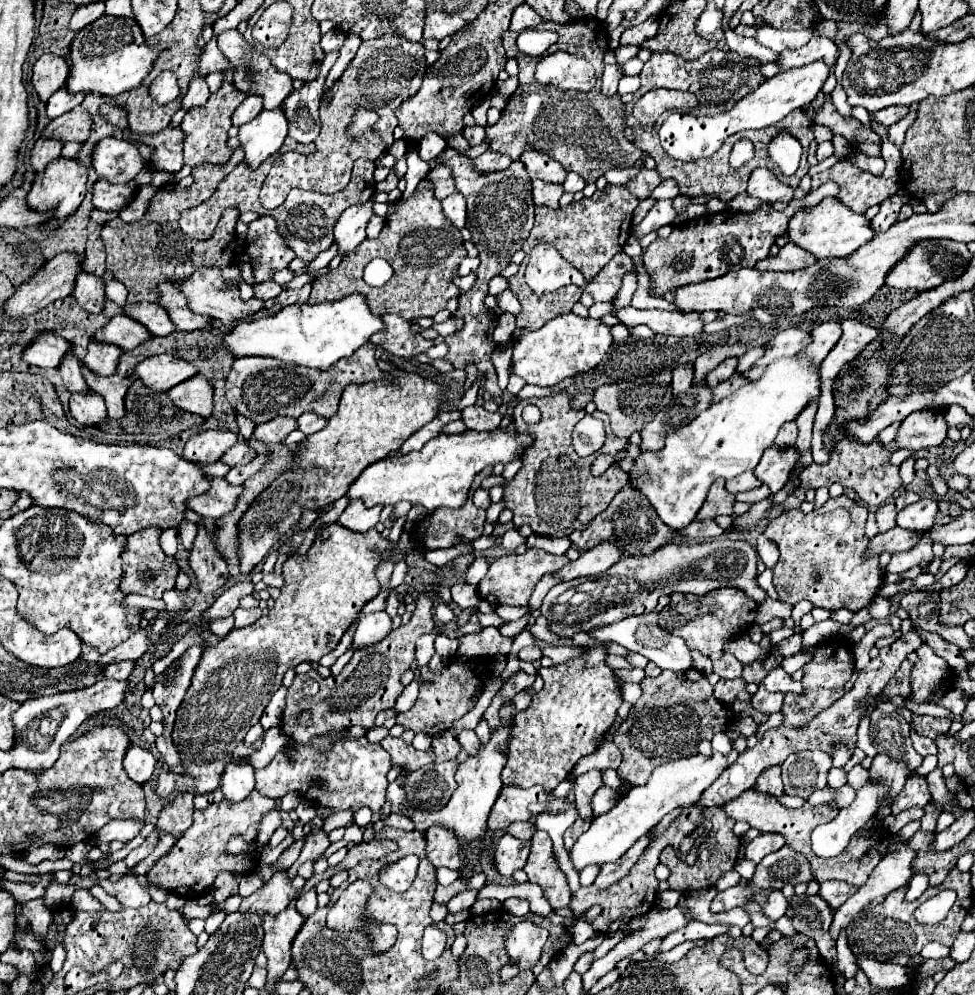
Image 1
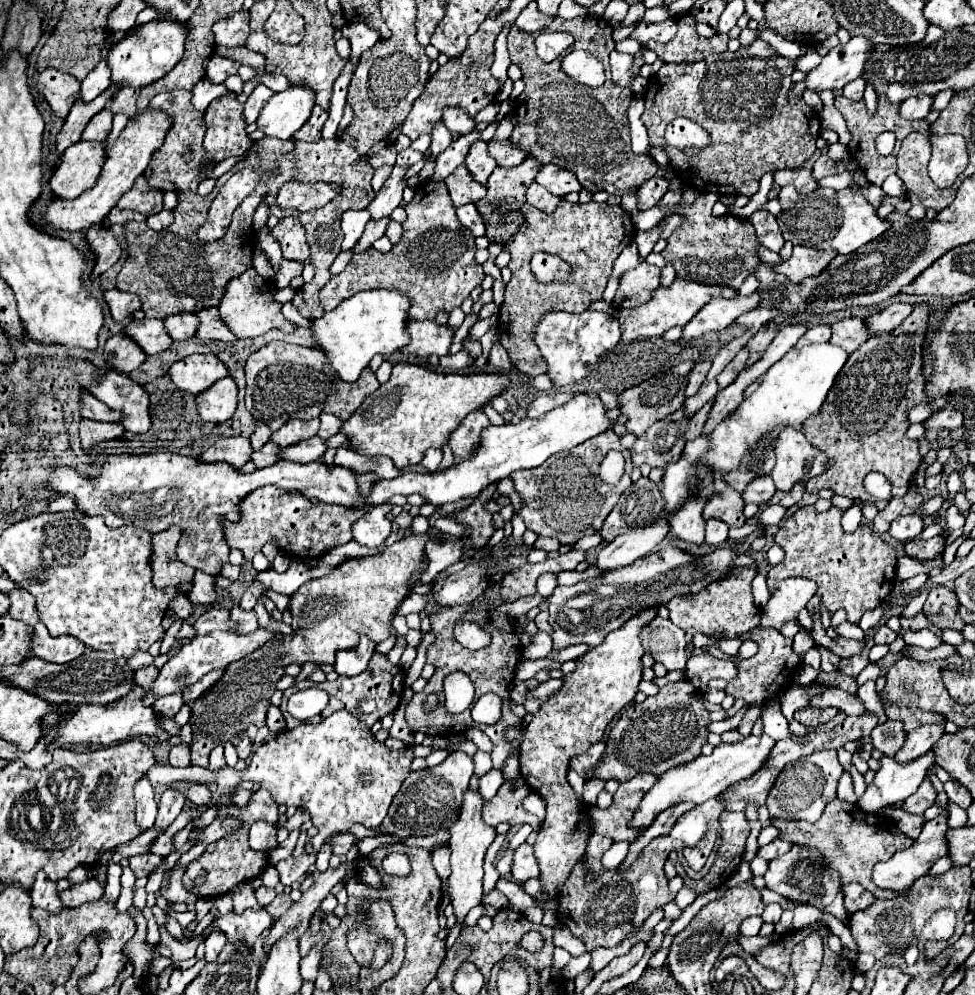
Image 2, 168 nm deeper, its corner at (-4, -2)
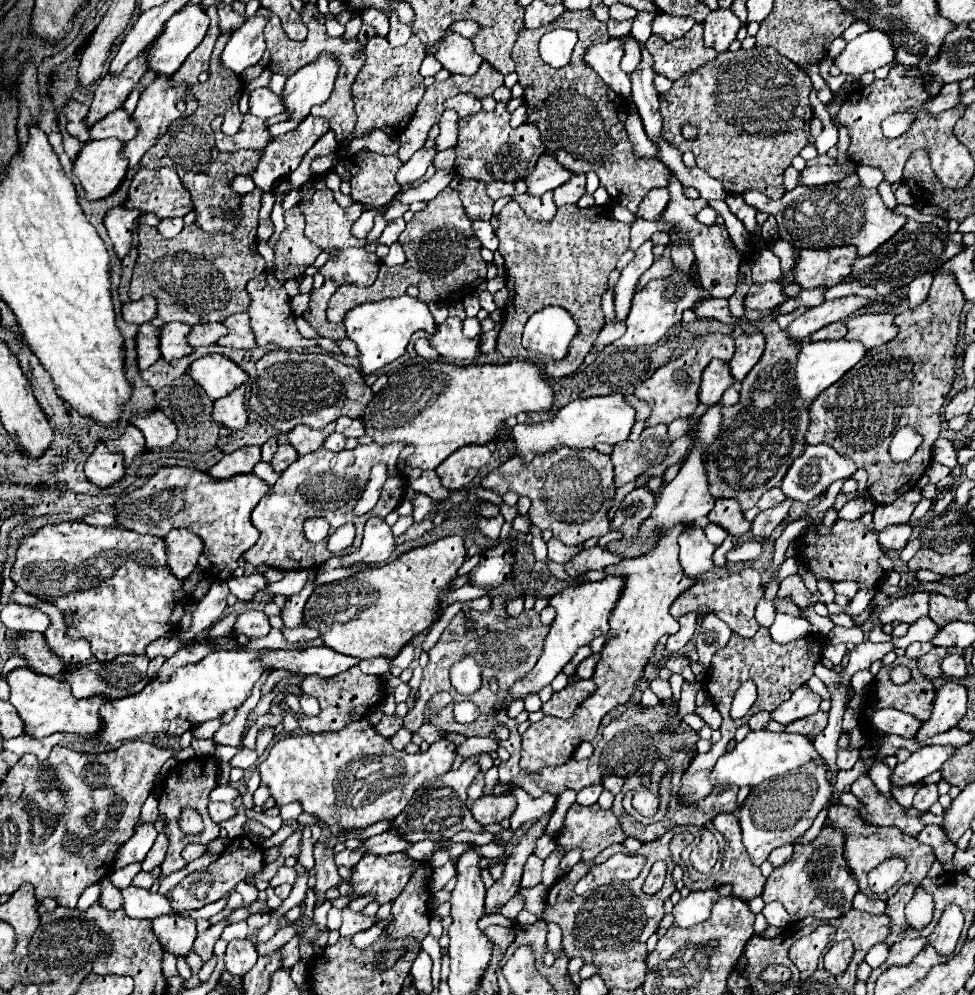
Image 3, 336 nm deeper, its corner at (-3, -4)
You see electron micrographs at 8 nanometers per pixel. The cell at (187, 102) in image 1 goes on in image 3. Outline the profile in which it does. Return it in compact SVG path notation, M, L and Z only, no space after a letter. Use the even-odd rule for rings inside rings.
M252 15L246 23L232 33L230 41L222 51L222 65L234 75L240 75L246 67L256 65L264 53L264 29L266 19Z

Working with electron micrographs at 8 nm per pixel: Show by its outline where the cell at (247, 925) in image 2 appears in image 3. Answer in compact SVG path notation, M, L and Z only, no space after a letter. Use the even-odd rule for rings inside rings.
M232 939L224 953L226 969L234 975L244 975L248 969L254 967L258 959L258 951L252 939Z

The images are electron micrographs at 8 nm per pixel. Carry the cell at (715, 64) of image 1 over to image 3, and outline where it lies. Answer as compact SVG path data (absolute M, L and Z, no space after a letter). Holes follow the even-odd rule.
M754 45L750 51L746 51L746 49L738 49L736 53L732 53L732 51L724 51L724 53L720 53L716 59L712 59L712 63L706 63L706 65L702 65L702 67L698 67L696 71L690 71L688 75L682 75L680 79L676 79L674 83L672 83L672 87L670 87L670 91L666 91L666 93L662 93L660 95L660 113L662 113L662 117L664 117L664 123L662 123L662 137L672 145L672 147L676 147L680 153L684 153L684 151L692 151L694 153L694 157L696 157L696 165L700 167L700 169L704 169L710 177L714 177L714 179L718 179L722 185L724 185L724 189L728 191L728 193L744 193L744 191L750 191L750 189L754 189L754 191L760 191L762 195L766 195L766 197L770 197L770 199L780 199L782 195L784 195L784 187L782 187L782 173L784 173L784 169L790 165L790 161L792 161L792 157L796 157L806 145L808 145L808 137L810 137L810 121L812 121L812 109L810 109L810 103L808 103L808 93L812 91L812 81L810 81L810 77L804 73L804 69L800 69L796 63L792 63L790 59L786 59L784 55L780 55L780 53L776 53L772 47L760 47L760 45ZM684 123L692 123L696 129L698 129L698 135L696 135L696 139L686 139L684 135L682 135L682 125Z

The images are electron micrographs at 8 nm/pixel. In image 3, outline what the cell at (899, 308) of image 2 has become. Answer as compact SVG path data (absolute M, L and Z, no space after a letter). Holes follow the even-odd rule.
M926 273L926 275L922 275L920 279L914 279L914 281L908 285L908 307L910 307L910 309L914 309L914 307L918 307L920 303L926 301L930 283L932 283L932 275Z

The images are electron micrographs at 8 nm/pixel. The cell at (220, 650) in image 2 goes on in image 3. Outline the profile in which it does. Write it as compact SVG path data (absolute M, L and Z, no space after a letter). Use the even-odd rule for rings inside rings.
M308 647L308 649L266 649L260 663L272 669L286 669L290 673L332 677L358 665L360 659L340 655L328 647Z

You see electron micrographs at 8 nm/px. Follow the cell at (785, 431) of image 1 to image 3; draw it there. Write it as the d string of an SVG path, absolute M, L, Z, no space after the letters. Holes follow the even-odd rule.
M806 445L804 453L798 455L792 461L790 469L786 471L786 475L784 475L782 483L780 483L780 489L784 491L786 497L806 503L806 501L810 501L814 497L820 497L830 487L830 483L834 483L834 481L838 481L842 477L850 477L854 471L856 471L856 465L850 459L838 455L834 451L834 447L828 447L828 445Z

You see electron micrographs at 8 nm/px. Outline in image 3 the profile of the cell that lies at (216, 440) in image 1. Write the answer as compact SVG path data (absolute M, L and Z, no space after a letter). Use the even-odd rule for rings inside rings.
M248 445L224 455L216 465L208 469L208 473L216 479L226 479L238 473L250 473L258 461L260 461L260 447Z

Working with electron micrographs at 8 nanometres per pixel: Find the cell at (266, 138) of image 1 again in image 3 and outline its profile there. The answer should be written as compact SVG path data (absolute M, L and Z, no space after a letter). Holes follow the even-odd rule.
M324 53L318 61L290 75L280 95L284 111L290 113L288 121L304 121L314 105L322 105L330 97L336 73L338 65L334 57Z

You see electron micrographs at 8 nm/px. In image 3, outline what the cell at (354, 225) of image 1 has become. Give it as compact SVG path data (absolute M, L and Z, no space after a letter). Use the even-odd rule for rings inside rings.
M426 149L416 151L416 153L410 157L410 161L406 161L406 163L398 169L398 173L396 173L396 183L398 183L400 187L404 187L404 185L410 185L410 183L414 183L416 179L420 179L420 177L426 173L426 169L432 165L434 155L436 155L436 149L432 149L432 151L426 151Z

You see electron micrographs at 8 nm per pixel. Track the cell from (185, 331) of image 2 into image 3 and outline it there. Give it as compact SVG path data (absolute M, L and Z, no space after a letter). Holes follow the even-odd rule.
M202 323L202 325L194 325L190 329L188 343L192 343L192 347L212 345L212 343L216 343L216 339L220 339L220 335L224 335L222 323Z

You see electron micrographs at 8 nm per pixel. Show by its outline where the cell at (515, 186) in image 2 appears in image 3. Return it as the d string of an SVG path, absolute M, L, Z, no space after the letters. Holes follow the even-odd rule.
M540 155L534 171L530 175L526 175L522 181L528 185L530 195L542 195L546 191L552 191L560 183L566 183L570 177L572 177L572 173L564 171L564 167L560 167L560 163L556 163L556 159L552 159L550 155Z

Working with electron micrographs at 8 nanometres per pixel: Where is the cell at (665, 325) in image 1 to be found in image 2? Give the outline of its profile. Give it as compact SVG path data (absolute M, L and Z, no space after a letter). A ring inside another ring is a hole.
M755 291L749 297L733 297L733 299L711 299L683 329L683 339L701 337L707 331L721 331L729 327L739 315L749 313L759 307L761 293Z

